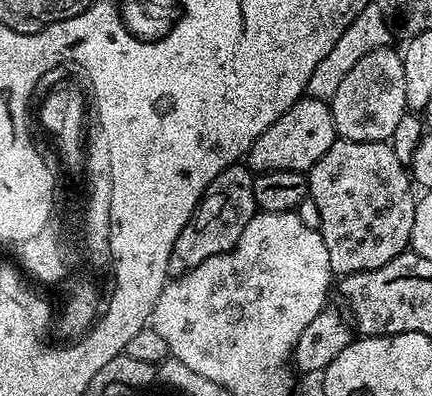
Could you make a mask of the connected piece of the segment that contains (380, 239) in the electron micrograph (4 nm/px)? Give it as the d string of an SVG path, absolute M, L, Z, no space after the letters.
M335 139L332 147L328 147L328 151L324 151L324 155L320 155L318 162L308 170L308 180L310 183L309 200L314 201L316 208L320 210L320 232L324 243L328 247L330 268L335 274L345 275L348 273L359 273L360 271L372 271L376 267L384 267L384 263L396 259L396 255L407 252L410 236L414 230L416 189L412 184L412 178L407 166L402 165L400 159L396 159L396 151L389 143L385 141L343 141L341 139Z

